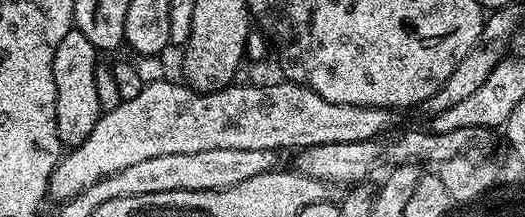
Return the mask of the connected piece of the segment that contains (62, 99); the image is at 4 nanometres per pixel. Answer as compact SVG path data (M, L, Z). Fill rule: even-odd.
M73 27L59 41L55 50L55 122L61 143L66 149L77 148L87 141L87 136L91 134L102 115L99 94L95 90L95 70L98 63L97 48L91 46L91 42L87 42L87 37L77 27Z

